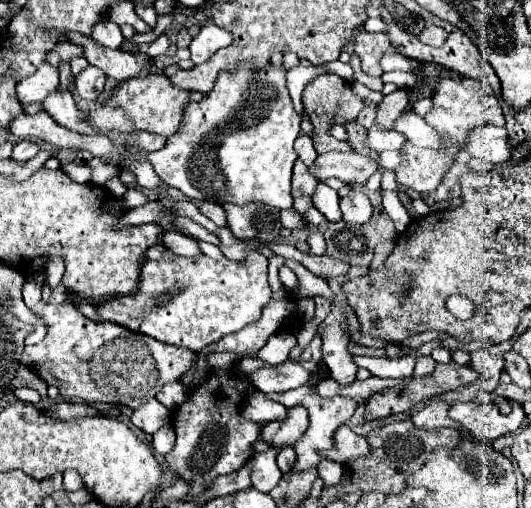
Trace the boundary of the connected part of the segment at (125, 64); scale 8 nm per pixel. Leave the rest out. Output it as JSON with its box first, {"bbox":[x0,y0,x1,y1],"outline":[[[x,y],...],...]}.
{"bbox":[68,36,152,82],"outline":[[[68,36],[68,42],[80,46],[84,50],[84,58],[102,68],[106,76],[124,82],[128,78],[138,76],[142,70],[152,66],[152,60],[144,54],[130,54],[124,50],[112,50],[106,46],[100,46],[90,36]]]}

